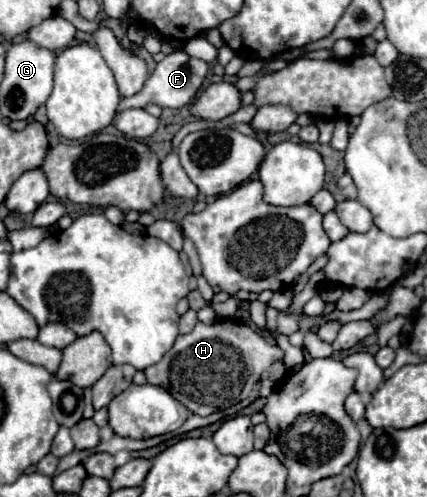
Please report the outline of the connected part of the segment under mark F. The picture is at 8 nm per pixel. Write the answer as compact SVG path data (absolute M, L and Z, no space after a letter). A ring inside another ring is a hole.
M176 50L176 52L168 54L162 62L156 64L156 70L150 74L144 88L136 96L122 98L118 110L144 108L148 102L154 102L162 108L182 108L194 100L194 96L196 96L198 88L202 86L202 80L206 74L208 74L208 64L204 60L196 60L196 58L188 56L184 50Z

